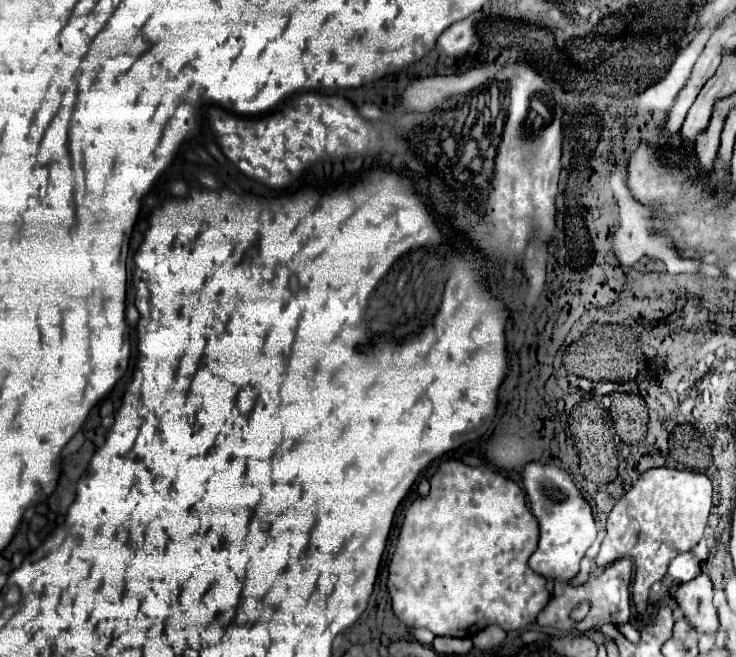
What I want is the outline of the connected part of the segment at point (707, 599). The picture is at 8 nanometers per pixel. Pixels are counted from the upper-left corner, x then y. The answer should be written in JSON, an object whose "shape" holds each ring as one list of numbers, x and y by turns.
{"shape":[[700,573,688,583,682,583,676,591,676,601,692,627,706,633,718,629,718,613,712,605,712,581,706,573]]}

